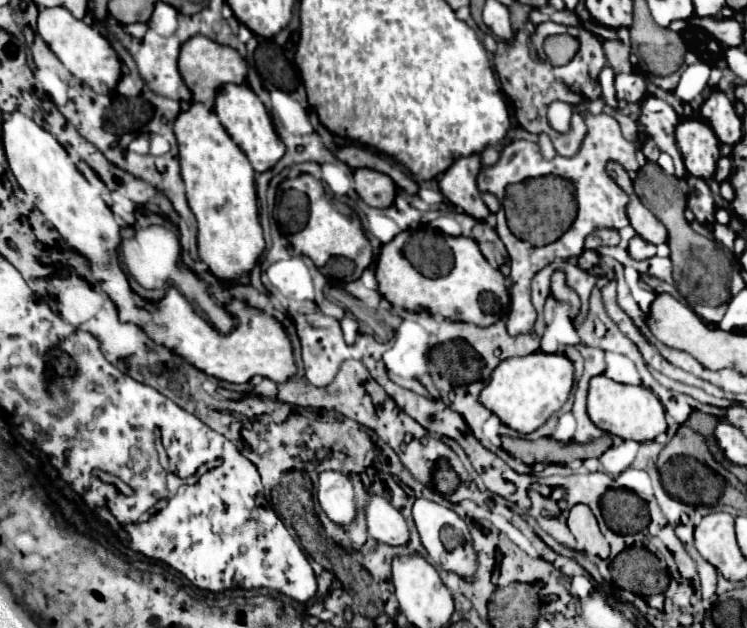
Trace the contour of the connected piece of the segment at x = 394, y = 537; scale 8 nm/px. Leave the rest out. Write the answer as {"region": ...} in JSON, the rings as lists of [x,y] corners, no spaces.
{"region":[[[379,494],[369,496],[365,516],[367,516],[367,530],[377,542],[401,546],[409,540],[409,528],[405,524],[405,518],[383,496]]]}

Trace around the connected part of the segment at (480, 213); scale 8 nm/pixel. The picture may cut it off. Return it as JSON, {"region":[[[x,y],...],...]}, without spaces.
{"region":[[[477,154],[459,158],[439,180],[439,190],[457,208],[465,210],[469,216],[483,220],[489,208],[481,200],[477,190],[477,174],[481,170],[481,158]]]}

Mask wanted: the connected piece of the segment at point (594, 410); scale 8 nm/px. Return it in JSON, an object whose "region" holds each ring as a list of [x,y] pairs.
{"region":[[[599,374],[589,382],[587,412],[595,426],[599,426],[601,430],[605,430],[609,434],[621,436],[625,440],[645,442],[645,440],[657,438],[659,434],[663,434],[667,430],[665,410],[663,410],[659,398],[649,388],[619,384],[619,382],[613,382],[611,378],[607,378],[605,374]]]}

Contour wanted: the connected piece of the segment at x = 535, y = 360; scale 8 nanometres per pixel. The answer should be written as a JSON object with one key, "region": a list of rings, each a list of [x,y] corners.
{"region":[[[539,350],[521,358],[507,358],[493,370],[491,382],[483,388],[479,400],[497,414],[503,424],[521,434],[529,434],[543,426],[553,412],[561,410],[573,390],[573,376],[573,362],[565,354],[547,354]]]}

